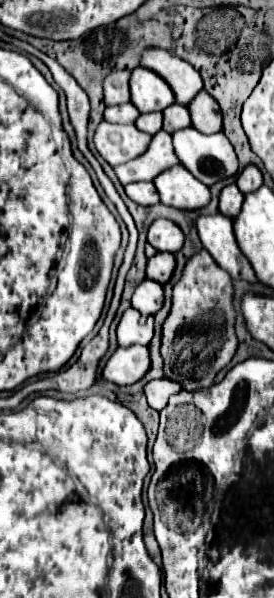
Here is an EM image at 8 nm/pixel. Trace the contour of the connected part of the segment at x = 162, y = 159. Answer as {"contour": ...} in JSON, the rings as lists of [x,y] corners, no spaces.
{"contour":[[[161,130],[159,134],[153,136],[149,150],[143,156],[117,166],[115,174],[123,186],[131,182],[139,182],[139,180],[151,182],[161,174],[161,170],[169,170],[171,166],[177,166],[177,164],[179,160],[175,158],[171,136],[165,130]]]}

